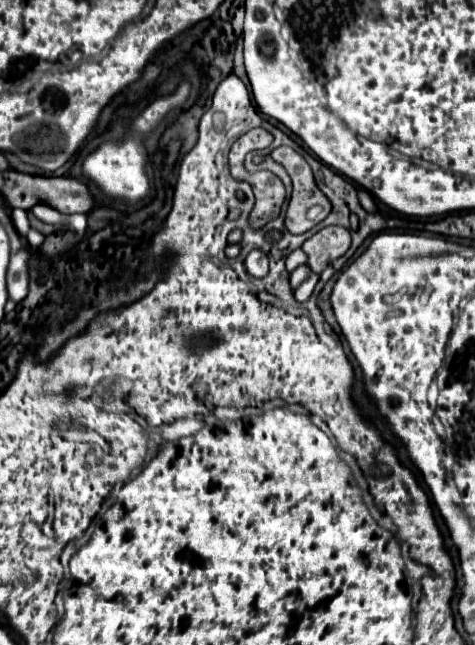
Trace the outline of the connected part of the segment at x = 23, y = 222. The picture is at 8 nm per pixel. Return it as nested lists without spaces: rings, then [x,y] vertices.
[[[13,209],[11,213],[13,223],[22,237],[26,237],[30,230],[30,223],[27,211],[23,209]]]

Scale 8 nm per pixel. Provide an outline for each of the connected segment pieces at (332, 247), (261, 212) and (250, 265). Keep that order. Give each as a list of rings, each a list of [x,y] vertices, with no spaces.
[[[332,225],[332,227],[324,227],[314,237],[305,241],[302,251],[308,255],[308,263],[312,271],[322,273],[324,269],[320,267],[328,267],[328,263],[342,257],[348,251],[348,247],[350,247],[350,233],[344,227]]]
[[[256,171],[248,175],[254,175],[254,181],[250,185],[256,197],[256,205],[248,221],[252,229],[262,229],[270,221],[270,217],[276,217],[280,213],[280,205],[286,199],[286,191],[282,181],[270,171]]]
[[[260,251],[248,253],[248,257],[244,259],[244,265],[252,277],[266,277],[268,275],[268,259]]]

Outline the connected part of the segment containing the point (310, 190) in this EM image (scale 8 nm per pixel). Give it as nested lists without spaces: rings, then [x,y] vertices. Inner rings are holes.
[[[278,147],[270,153],[270,157],[286,169],[294,183],[294,193],[288,209],[288,231],[300,235],[324,221],[330,213],[330,201],[316,187],[312,169],[304,157],[298,155],[292,147]]]

